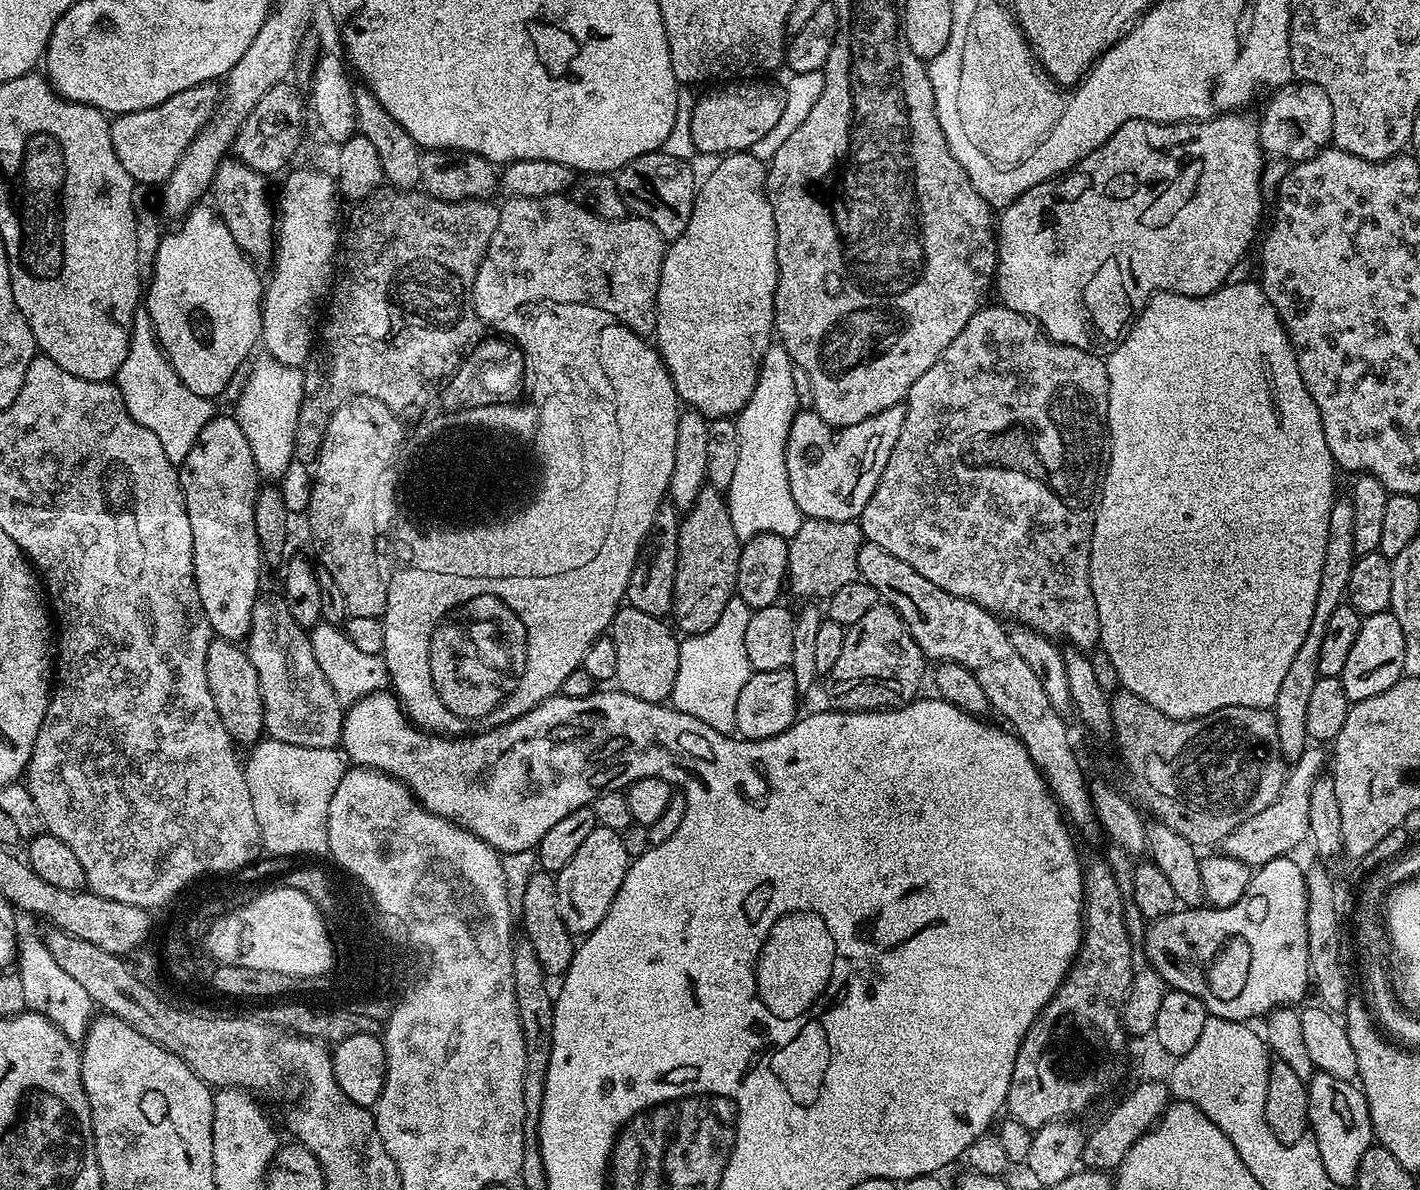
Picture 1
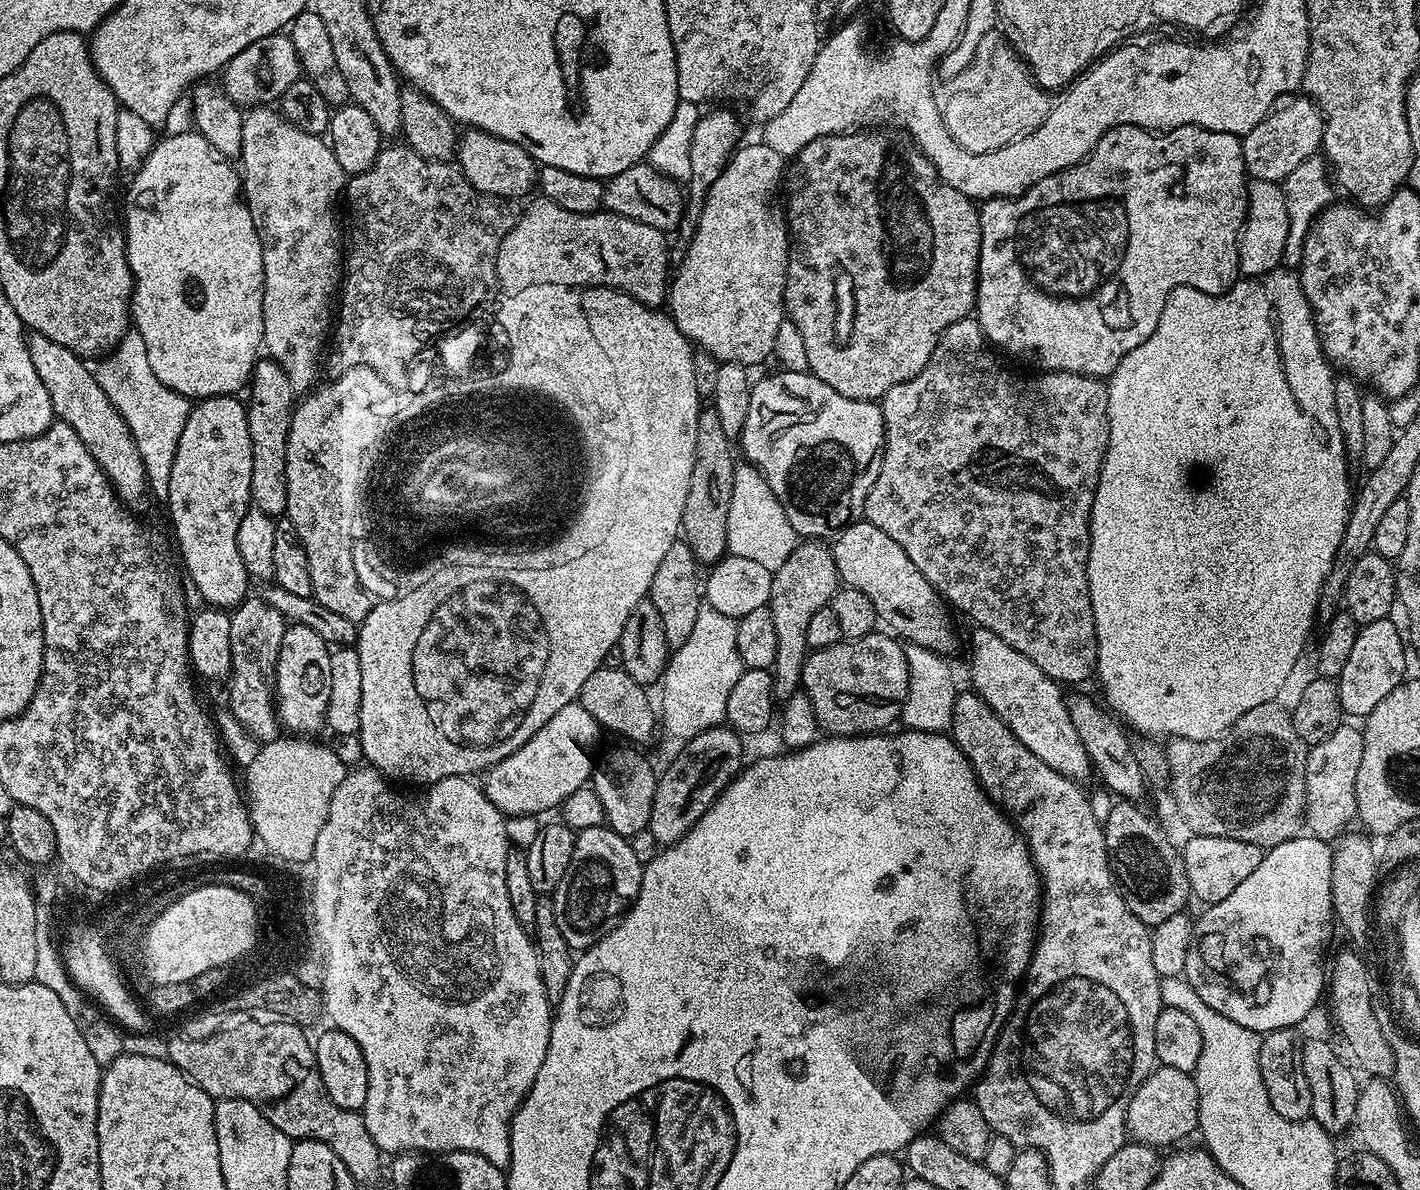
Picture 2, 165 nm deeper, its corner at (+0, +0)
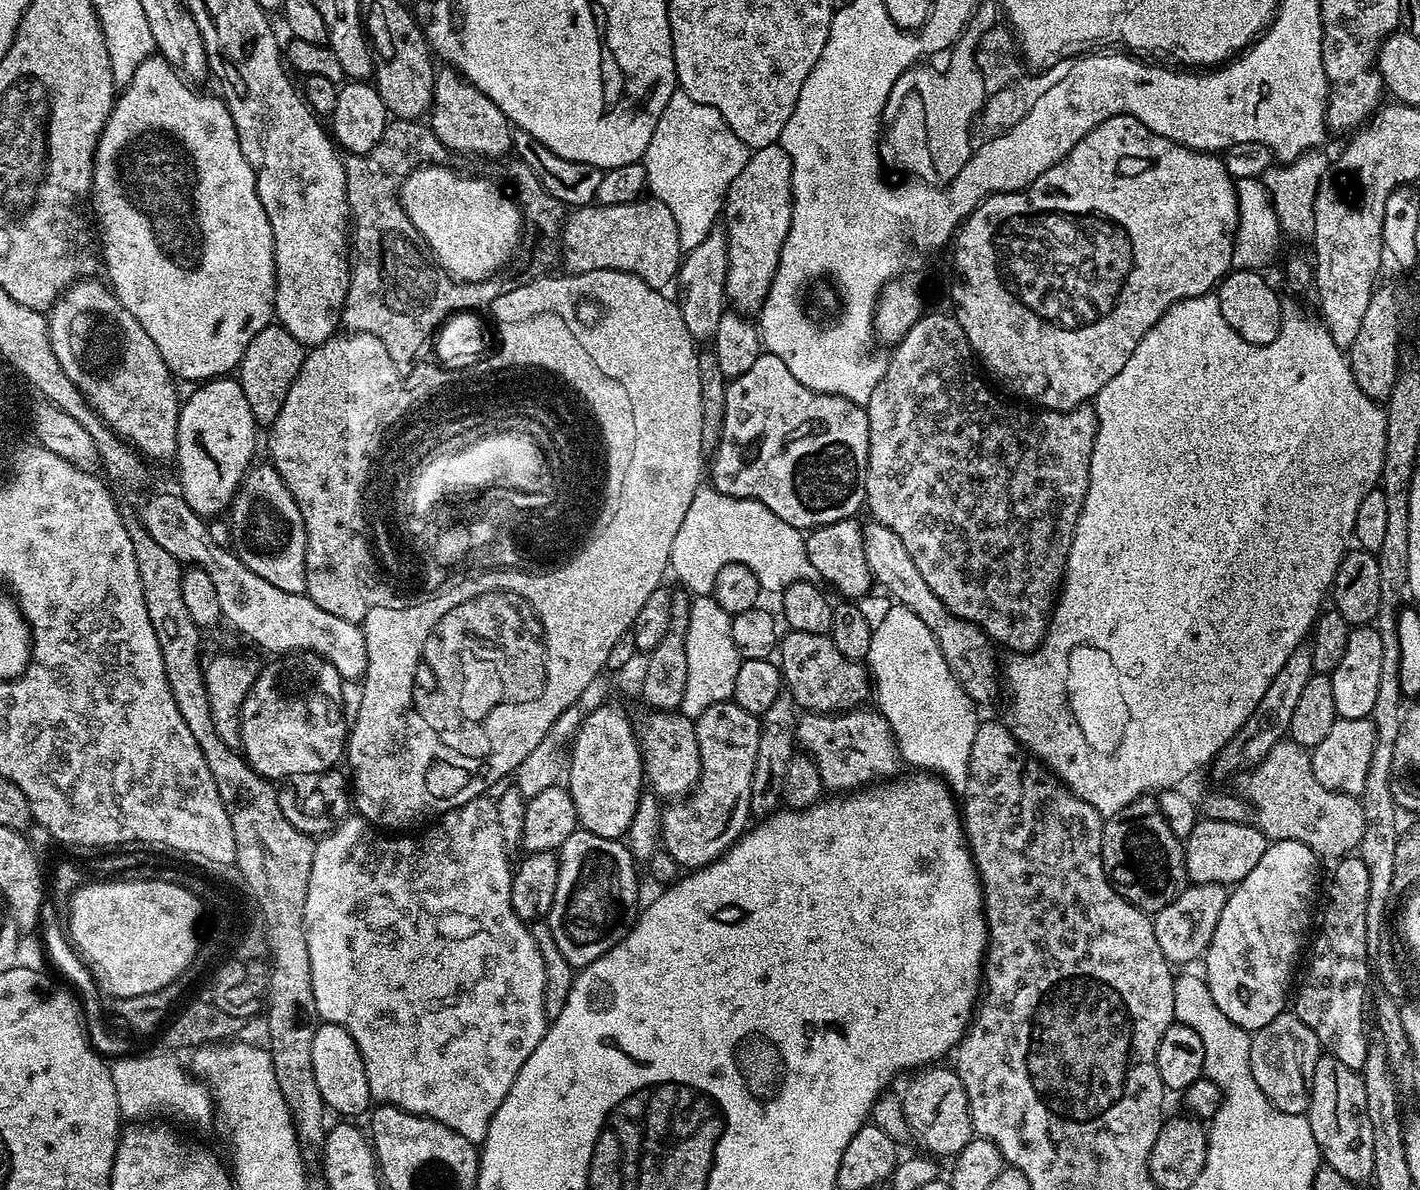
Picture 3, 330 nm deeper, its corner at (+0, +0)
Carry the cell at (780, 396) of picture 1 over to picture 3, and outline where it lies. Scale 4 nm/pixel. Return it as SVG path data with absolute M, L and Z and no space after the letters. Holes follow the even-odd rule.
M701 486L694 494L694 502L690 502L690 510L686 510L684 527L674 537L672 558L670 561L671 575L681 580L683 587L693 597L712 596L718 574L722 566L727 564L745 564L758 578L761 589L765 593L783 593L795 580L802 580L813 575L812 567L804 545L805 533L801 529L790 526L790 522L782 522L774 510L770 510L762 502L723 496L711 486Z

